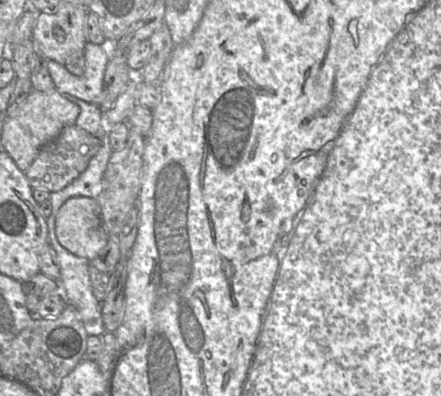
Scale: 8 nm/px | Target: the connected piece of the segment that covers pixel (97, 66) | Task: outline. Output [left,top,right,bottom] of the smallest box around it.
[47,41,111,106]

